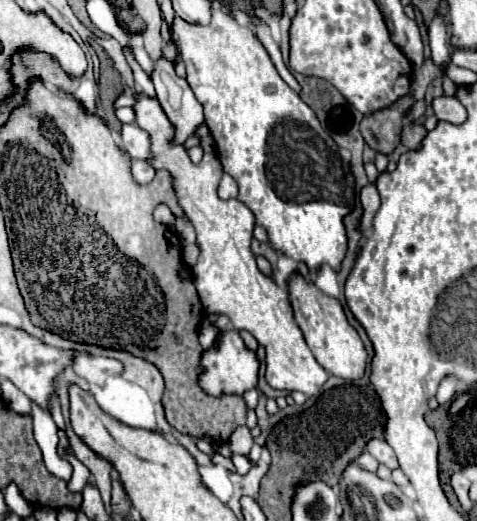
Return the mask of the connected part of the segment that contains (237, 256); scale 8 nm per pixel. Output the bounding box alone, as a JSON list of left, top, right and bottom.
[132,89,328,397]

